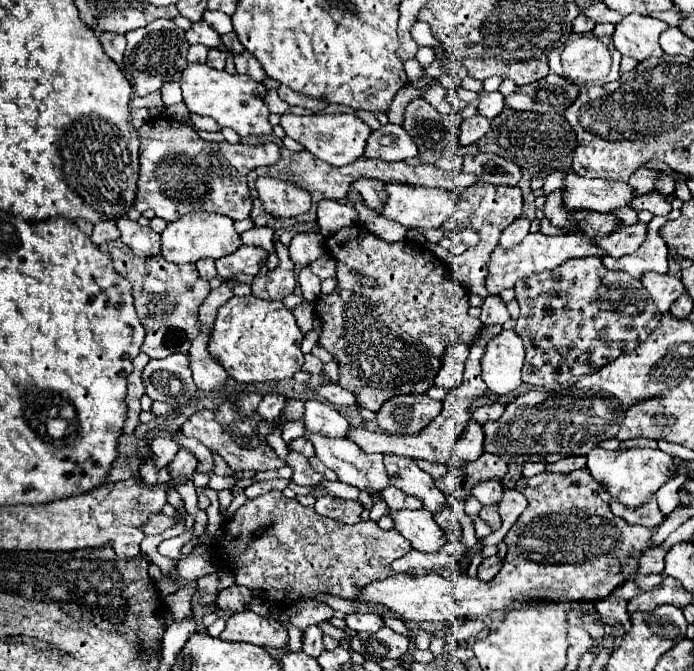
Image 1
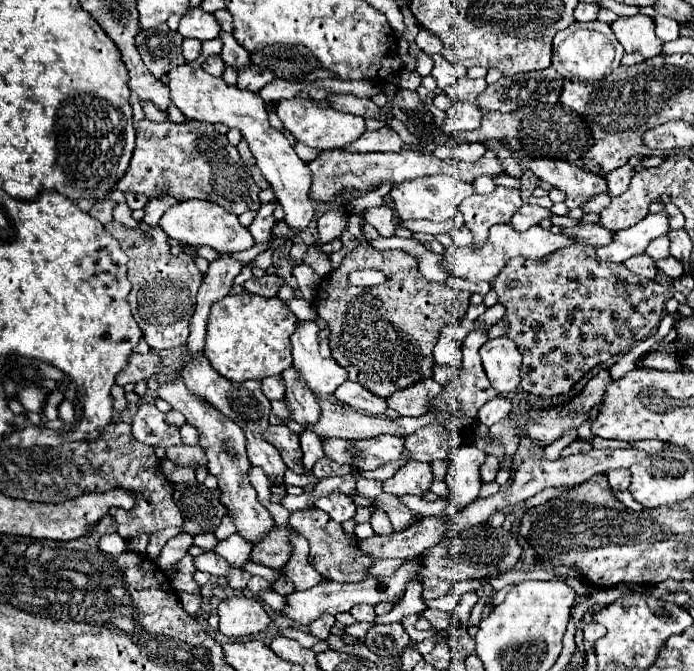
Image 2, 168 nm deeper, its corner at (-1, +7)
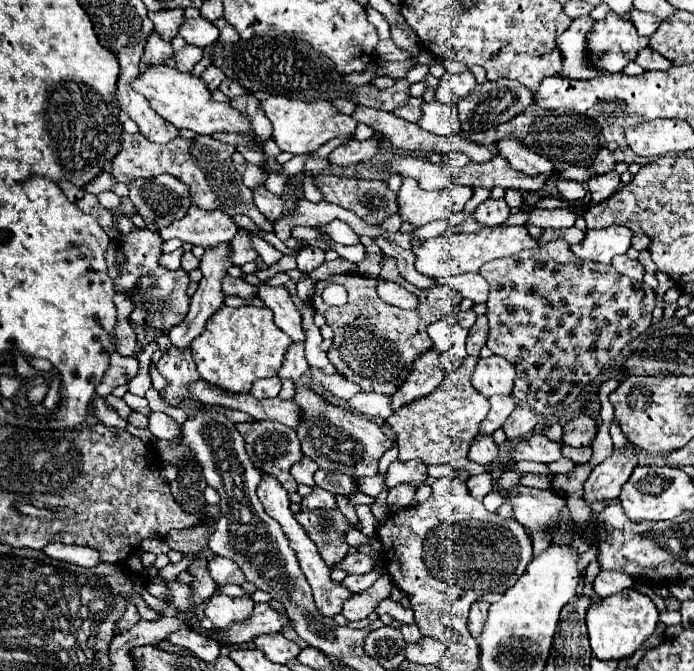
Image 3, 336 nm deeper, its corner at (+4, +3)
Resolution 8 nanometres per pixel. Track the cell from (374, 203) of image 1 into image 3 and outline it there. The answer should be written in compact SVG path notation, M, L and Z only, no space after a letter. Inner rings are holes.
M377 238L375 242L377 242L377 246L379 246L387 256L393 256L393 258L397 260L397 270L399 270L399 274L401 274L407 282L411 282L413 286L417 286L417 288L421 288L421 290L435 286L435 280L433 280L433 278L421 276L421 274L415 270L415 256L411 254L411 250L403 250L403 248L399 248L397 244L387 242L387 240L383 240L383 238Z

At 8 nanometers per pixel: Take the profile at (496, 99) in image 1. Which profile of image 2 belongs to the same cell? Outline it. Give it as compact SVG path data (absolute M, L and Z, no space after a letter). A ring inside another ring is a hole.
M460 78L454 86L446 88L444 92L452 98L452 100L462 100L462 102L470 102L474 106L478 106L478 96L482 94L482 90L486 90L486 80L484 78Z

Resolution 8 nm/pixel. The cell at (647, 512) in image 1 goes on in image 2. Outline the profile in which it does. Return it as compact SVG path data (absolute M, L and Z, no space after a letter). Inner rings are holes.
M620 468L620 470L608 470L606 476L608 476L608 482L610 482L610 486L612 486L614 492L628 490L628 486L630 486L630 470L624 470L624 468Z

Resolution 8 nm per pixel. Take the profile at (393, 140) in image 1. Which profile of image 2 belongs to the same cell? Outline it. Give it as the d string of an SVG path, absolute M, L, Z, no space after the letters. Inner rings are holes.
M388 126L380 128L380 130L366 130L356 142L352 142L350 146L346 146L346 150L352 152L398 152L404 150L404 142L400 138L400 134Z

